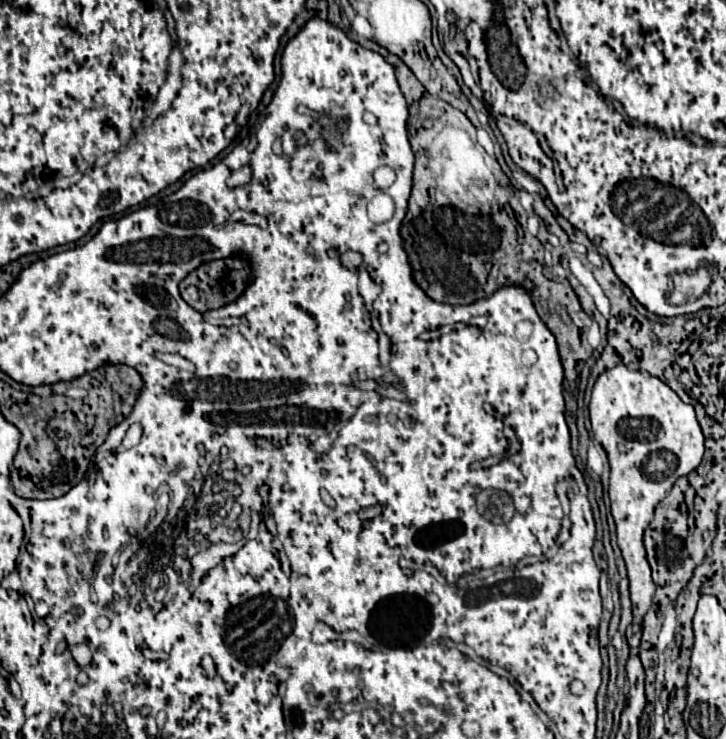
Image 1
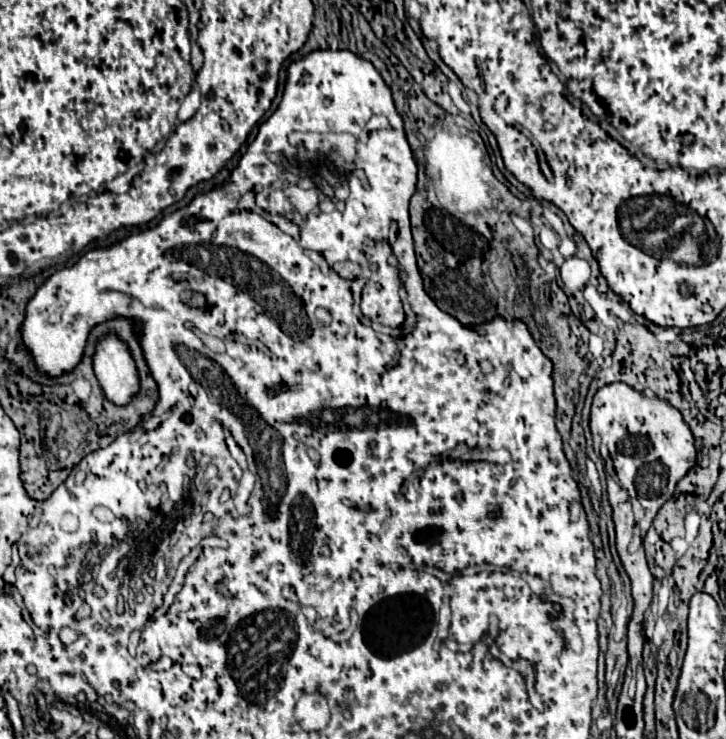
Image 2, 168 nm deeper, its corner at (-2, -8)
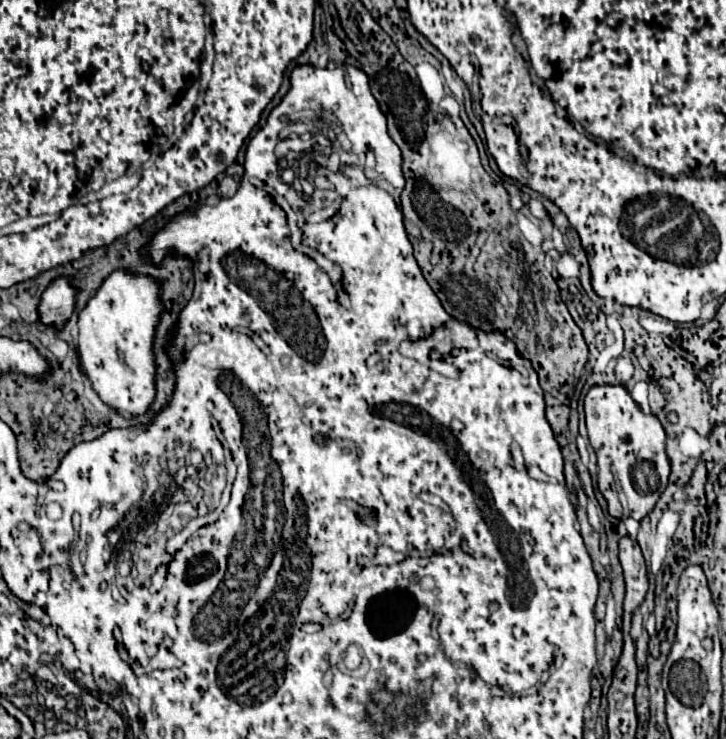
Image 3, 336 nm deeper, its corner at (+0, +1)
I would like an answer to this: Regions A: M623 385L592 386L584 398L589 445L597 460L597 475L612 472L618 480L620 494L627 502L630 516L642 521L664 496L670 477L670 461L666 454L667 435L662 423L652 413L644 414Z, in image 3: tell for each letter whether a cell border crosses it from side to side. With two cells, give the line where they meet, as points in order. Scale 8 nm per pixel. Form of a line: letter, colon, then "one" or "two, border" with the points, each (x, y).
A: one

